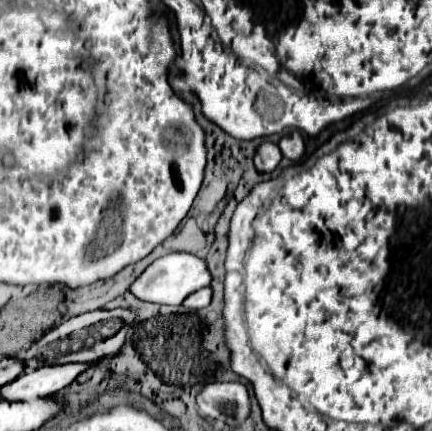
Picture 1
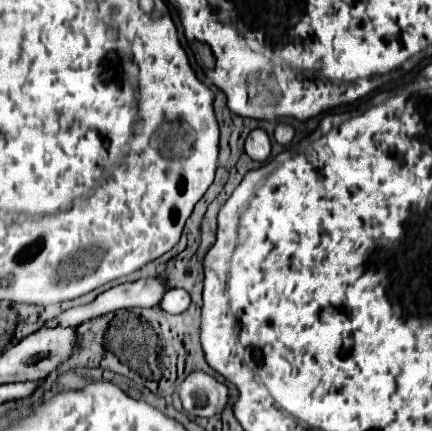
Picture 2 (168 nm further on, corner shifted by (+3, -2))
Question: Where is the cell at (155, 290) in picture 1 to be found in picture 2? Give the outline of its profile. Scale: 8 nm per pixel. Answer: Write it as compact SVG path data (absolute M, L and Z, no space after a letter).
M147 278L147 280L137 280L131 284L119 284L103 294L99 294L93 302L77 308L69 308L61 312L59 316L47 320L43 328L57 328L57 326L81 326L83 322L89 322L97 316L117 312L123 308L153 308L159 304L163 294L167 292L165 280L163 278Z

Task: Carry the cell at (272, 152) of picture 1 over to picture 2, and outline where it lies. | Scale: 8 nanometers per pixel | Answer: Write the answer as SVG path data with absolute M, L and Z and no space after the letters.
M257 128L253 130L247 138L245 138L245 152L257 160L257 162L265 162L271 154L271 142L269 142L269 136L265 130Z

